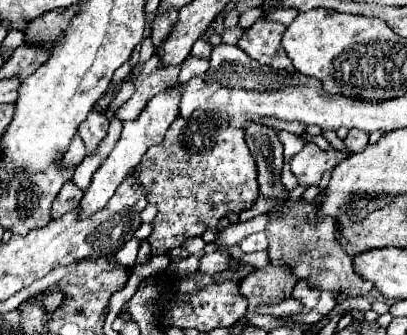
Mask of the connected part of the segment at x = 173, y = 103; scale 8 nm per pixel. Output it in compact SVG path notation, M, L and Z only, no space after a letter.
M169 90L169 92L161 92L155 98L151 98L151 102L143 108L143 114L137 120L123 122L123 132L121 132L121 138L119 138L117 146L113 148L109 158L95 170L91 186L87 188L87 192L81 198L79 218L87 218L87 216L95 214L97 210L105 208L105 204L111 200L111 196L115 194L119 184L127 176L131 176L133 168L141 162L141 158L149 150L149 146L155 146L155 144L163 142L165 132L169 130L171 122L177 118L177 114L179 114L179 90Z

